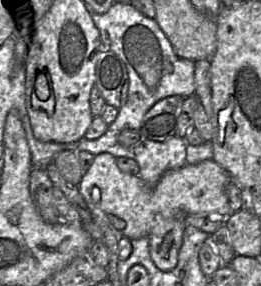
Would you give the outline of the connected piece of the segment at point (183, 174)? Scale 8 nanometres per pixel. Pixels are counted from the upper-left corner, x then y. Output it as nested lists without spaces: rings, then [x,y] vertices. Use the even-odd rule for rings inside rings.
[[[101,153],[95,156],[92,165],[84,173],[78,190],[95,220],[110,223],[123,237],[136,240],[148,237],[156,214],[163,218],[181,219],[187,215],[216,215],[223,221],[234,213],[225,194],[226,186],[231,181],[228,172],[211,159],[168,170],[155,186],[149,187],[139,176],[121,171],[112,154]],[[94,187],[98,187],[101,193],[101,199],[96,204],[91,198]]]

